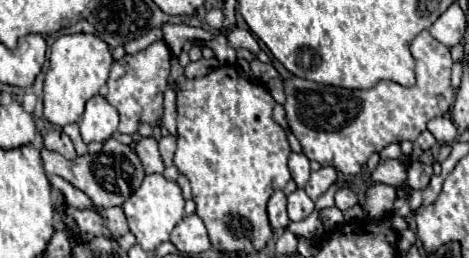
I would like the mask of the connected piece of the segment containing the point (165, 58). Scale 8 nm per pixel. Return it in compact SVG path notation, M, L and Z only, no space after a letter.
M157 41L137 55L125 55L121 61L113 63L111 75L107 79L107 101L119 111L121 123L119 133L133 135L139 129L139 121L149 121L153 127L162 124L163 91L171 71L171 51L165 41Z

